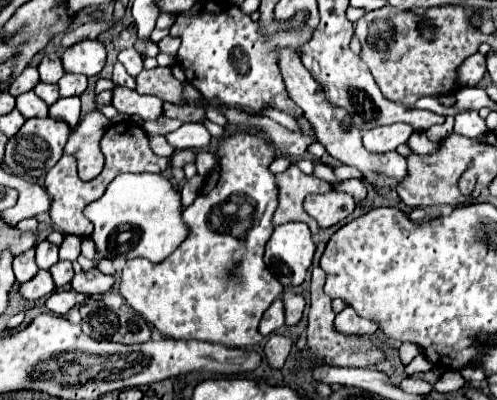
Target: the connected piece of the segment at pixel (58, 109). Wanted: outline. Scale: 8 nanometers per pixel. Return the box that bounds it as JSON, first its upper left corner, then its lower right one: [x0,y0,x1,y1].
[50,96,80,128]

